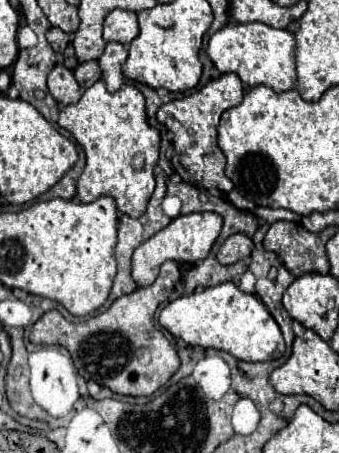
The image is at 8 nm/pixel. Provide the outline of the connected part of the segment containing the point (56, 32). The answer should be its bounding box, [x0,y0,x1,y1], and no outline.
[47,28,71,52]

